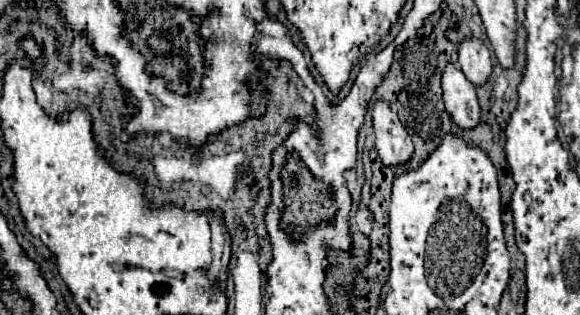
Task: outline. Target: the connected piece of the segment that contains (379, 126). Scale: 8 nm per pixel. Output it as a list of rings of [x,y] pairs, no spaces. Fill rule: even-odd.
[[[377,99],[373,105],[375,149],[385,165],[401,165],[413,155],[413,141],[401,125],[397,113],[385,99]]]

